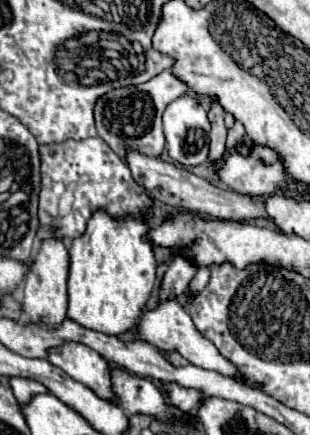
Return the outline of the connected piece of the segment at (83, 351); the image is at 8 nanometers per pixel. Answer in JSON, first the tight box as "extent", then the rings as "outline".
{"extent":[47,341,117,403],"outline":[[[65,341],[63,345],[51,347],[47,351],[47,361],[57,365],[59,369],[63,369],[71,379],[87,385],[95,395],[101,395],[103,399],[117,403],[117,399],[113,399],[113,391],[109,391],[109,371],[105,371],[105,367],[109,367],[109,363],[91,347],[87,347],[83,343],[75,343],[75,341]]]}

